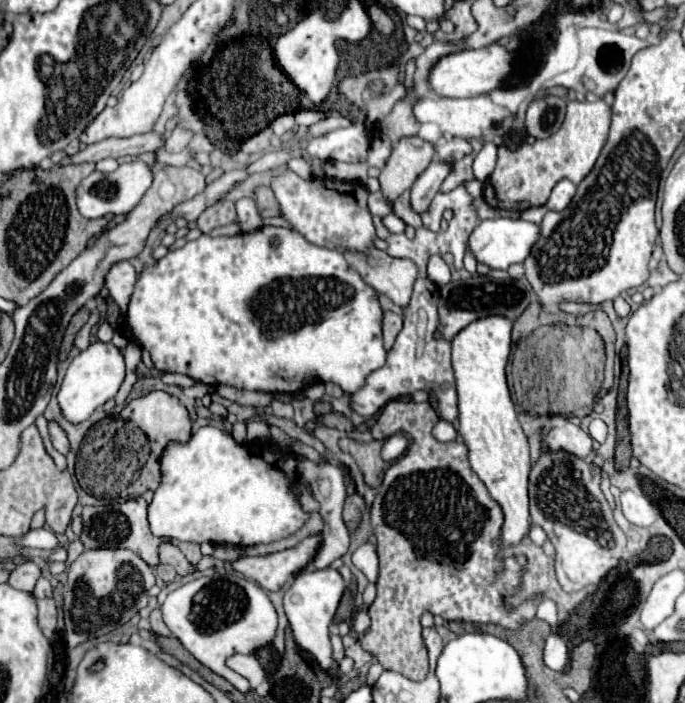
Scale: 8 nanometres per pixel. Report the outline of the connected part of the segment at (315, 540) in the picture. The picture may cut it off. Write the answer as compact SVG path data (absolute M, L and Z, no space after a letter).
M321 535L303 539L297 547L271 553L267 557L243 557L233 561L233 569L267 591L279 591L289 577L297 575L319 551Z

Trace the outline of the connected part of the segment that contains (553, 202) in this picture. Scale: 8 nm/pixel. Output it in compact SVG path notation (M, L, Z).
M561 179L561 181L553 187L551 197L549 197L549 201L545 203L545 207L551 209L551 211L563 211L563 209L571 203L575 191L577 191L577 187L575 187L569 179Z

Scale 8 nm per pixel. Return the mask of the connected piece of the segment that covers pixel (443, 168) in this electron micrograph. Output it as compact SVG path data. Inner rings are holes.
M431 163L417 177L417 181L411 185L411 209L415 213L421 215L423 211L427 211L429 203L433 201L435 193L439 191L439 185L449 175L449 171L451 171L449 163Z

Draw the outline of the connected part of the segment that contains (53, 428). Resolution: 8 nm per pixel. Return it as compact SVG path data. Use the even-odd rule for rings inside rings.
M51 423L51 425L49 425L49 435L51 435L51 441L53 441L55 449L57 449L59 453L67 455L67 453L69 453L69 441L67 441L67 437L65 437L63 429L61 429L59 425Z

